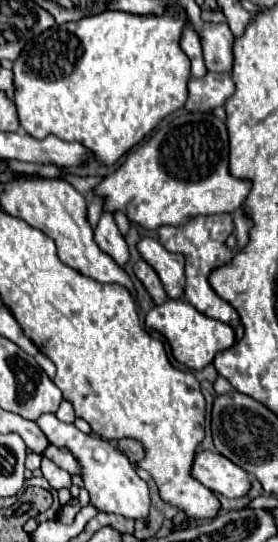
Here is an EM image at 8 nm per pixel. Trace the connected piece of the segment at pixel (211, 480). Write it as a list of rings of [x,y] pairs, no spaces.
[[[197,453],[193,463],[193,477],[207,485],[211,491],[225,497],[243,497],[251,489],[247,471],[223,457],[221,453]]]

